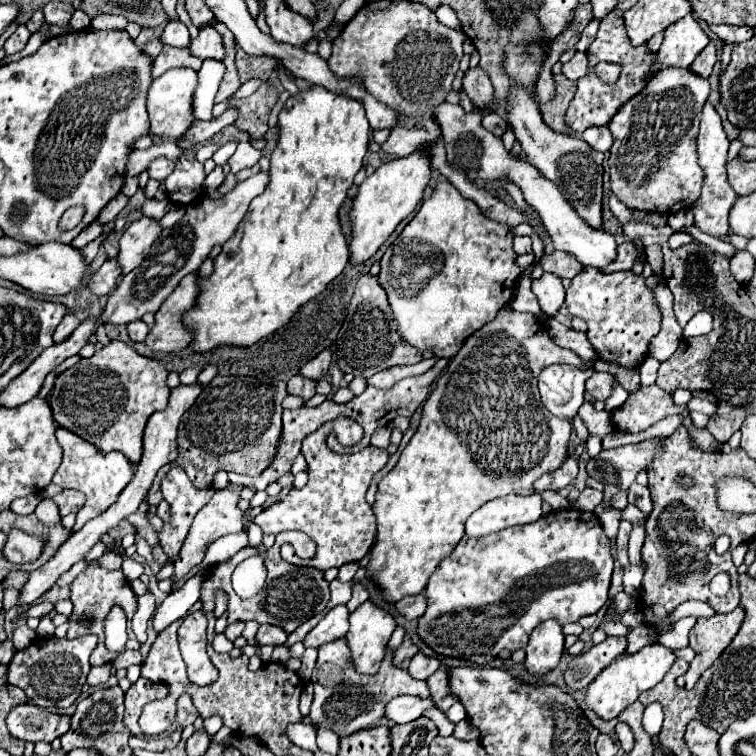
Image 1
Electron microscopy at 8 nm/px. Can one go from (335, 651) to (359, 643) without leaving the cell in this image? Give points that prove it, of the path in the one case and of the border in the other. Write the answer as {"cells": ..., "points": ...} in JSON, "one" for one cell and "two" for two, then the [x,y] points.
{"cells":"two","points":[[346,639],[347,646],[349,646],[352,652],[351,662],[354,663],[354,667],[358,669],[358,671],[360,672]]}

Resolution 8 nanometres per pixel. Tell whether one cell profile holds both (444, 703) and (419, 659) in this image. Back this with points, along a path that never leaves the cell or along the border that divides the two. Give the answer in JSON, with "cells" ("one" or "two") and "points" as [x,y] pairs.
{"cells":"two","points":[[427,681],[427,678],[430,678],[442,666],[442,664]]}

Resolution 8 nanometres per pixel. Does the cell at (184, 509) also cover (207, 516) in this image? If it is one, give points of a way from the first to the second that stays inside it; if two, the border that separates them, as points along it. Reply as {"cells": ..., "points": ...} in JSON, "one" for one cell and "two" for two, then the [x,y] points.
{"cells":"two","points":[[174,561],[183,547],[193,518],[205,504],[209,503],[216,490]]}

